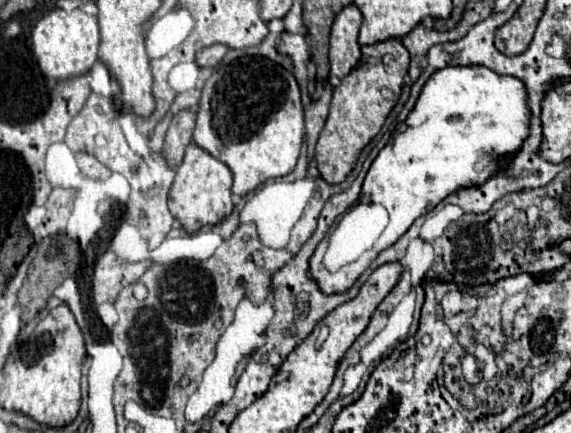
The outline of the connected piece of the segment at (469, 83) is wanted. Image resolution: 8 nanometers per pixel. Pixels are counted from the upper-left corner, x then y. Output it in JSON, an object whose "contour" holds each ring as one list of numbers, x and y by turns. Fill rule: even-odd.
{"contour":[[479,64,447,66,433,72,425,82,405,124,407,130,397,134,377,154,361,188,360,198,373,194,389,210,389,226,373,244,373,250,337,274,329,274,323,266,317,266,317,250,313,252,307,274,323,294,347,292,379,252,393,246,419,216,433,210,453,190,469,186,469,182,477,186,489,174,495,174,503,166,501,162,507,162,529,134,527,90,521,80,495,74]]}

